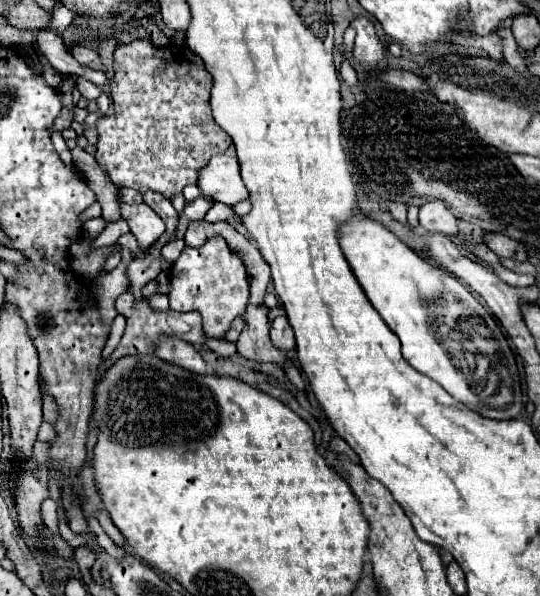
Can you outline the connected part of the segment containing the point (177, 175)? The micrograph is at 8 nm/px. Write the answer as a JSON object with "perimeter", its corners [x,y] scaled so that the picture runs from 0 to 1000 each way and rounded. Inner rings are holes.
{"perimeter":[[[246,69],[239,76],[220,76],[217,86],[213,86],[213,129],[209,136],[204,136],[204,161],[213,180],[213,191],[209,196],[187,196],[176,210],[180,216],[180,267],[194,270],[194,284],[206,297],[206,304],[228,317],[228,314],[243,314],[243,317],[254,317],[254,320],[269,320],[269,317],[283,317],[283,320],[294,320],[298,327],[306,327],[309,334],[320,334],[324,327],[331,327],[339,320],[339,314],[346,310],[365,310],[365,297],[369,297],[369,287],[387,273],[387,267],[394,260],[406,260],[406,257],[417,257],[420,247],[428,243],[428,230],[394,203],[394,193],[391,193],[391,180],[387,180],[387,156],[391,156],[391,146],[394,146],[394,136],[391,136],[391,122],[380,116],[380,106],[357,89],[350,86],[346,79],[313,79],[313,82],[291,82],[283,79],[280,69]]]}

